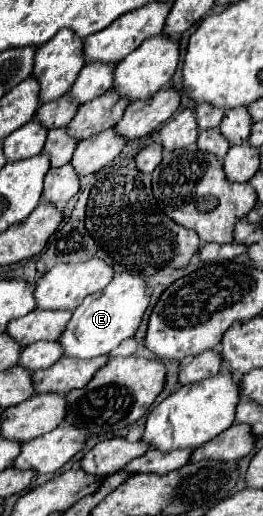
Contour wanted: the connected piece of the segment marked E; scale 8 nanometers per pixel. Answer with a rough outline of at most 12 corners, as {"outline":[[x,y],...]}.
{"outline":[[115,275],[75,309],[67,357],[109,355],[151,303],[143,277]]}

